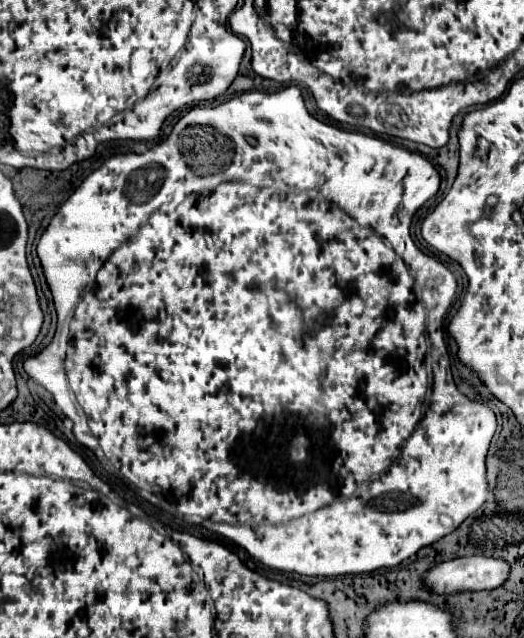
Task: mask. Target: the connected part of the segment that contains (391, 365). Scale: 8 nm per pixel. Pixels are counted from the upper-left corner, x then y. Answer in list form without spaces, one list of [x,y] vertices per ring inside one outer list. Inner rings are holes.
[[[295,85],[273,93],[247,91],[247,93],[235,97],[223,105],[217,105],[217,107],[193,107],[189,113],[183,115],[183,121],[179,121],[173,127],[171,135],[163,143],[155,145],[153,149],[149,149],[141,155],[127,153],[127,155],[115,155],[115,157],[107,159],[105,165],[101,165],[97,171],[93,171],[73,191],[73,195],[59,207],[55,219],[51,219],[51,225],[47,227],[47,231],[39,239],[37,255],[41,259],[49,289],[53,293],[53,301],[55,301],[55,309],[57,309],[57,333],[53,337],[53,343],[47,345],[39,355],[35,355],[35,359],[27,359],[23,367],[31,379],[41,383],[55,397],[55,403],[61,407],[61,411],[75,423],[73,433],[75,433],[79,443],[93,449],[93,447],[97,447],[97,441],[99,441],[99,447],[103,449],[104,453],[102,465],[106,471],[117,476],[127,486],[133,488],[142,499],[159,507],[159,509],[163,509],[175,517],[187,517],[187,523],[202,525],[212,533],[235,541],[253,559],[267,565],[269,569],[295,571],[301,575],[329,578],[347,574],[363,574],[367,571],[381,569],[381,567],[395,567],[401,561],[405,561],[407,557],[415,555],[421,547],[427,547],[427,545],[443,539],[451,531],[455,531],[473,511],[477,511],[485,503],[485,499],[487,499],[485,455],[487,455],[491,437],[493,437],[495,427],[497,427],[495,413],[491,411],[491,407],[485,403],[479,403],[475,399],[469,399],[465,393],[461,393],[457,389],[453,373],[451,373],[451,361],[449,361],[447,345],[443,339],[443,319],[457,298],[457,280],[451,270],[437,256],[423,253],[409,237],[409,225],[411,225],[415,211],[439,191],[439,181],[441,179],[439,179],[437,169],[421,153],[395,147],[391,143],[381,141],[381,139],[367,135],[367,133],[337,129],[333,125],[327,125],[327,123],[315,119],[313,115],[307,113],[301,91]],[[427,337],[429,337],[429,345],[431,345],[429,351],[431,351],[431,359],[433,359],[433,387],[431,387],[431,397],[425,403],[425,393],[427,393],[427,383],[429,383],[427,381],[427,367],[425,367]],[[77,405],[87,415],[85,419],[77,417]]]

